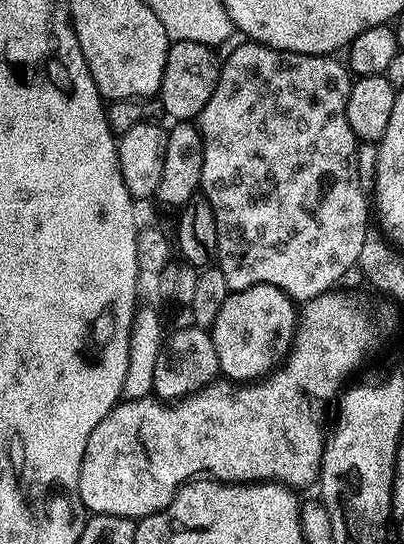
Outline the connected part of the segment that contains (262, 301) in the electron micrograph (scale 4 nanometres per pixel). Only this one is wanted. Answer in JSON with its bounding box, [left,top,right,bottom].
[210,285,297,383]

